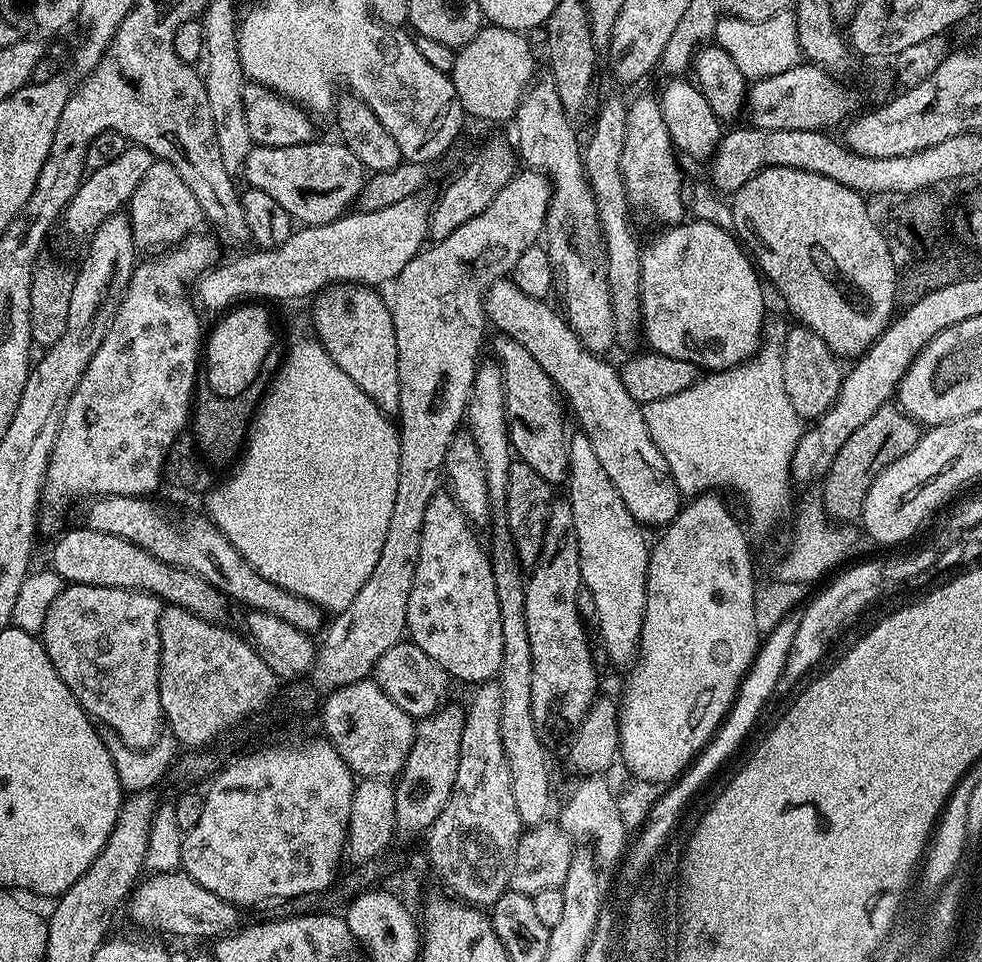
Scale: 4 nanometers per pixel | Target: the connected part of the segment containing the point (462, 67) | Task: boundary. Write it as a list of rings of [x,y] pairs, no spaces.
[[[495,26],[481,27],[480,33],[466,45],[459,49],[454,58],[454,66],[450,73],[454,82],[454,90],[460,99],[460,105],[469,117],[477,116],[480,120],[508,120],[515,117],[520,101],[524,99],[524,93],[537,79],[536,56],[528,45],[529,37],[522,32],[515,32],[509,28]]]

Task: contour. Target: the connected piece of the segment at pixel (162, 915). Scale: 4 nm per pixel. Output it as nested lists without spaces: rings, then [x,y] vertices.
[[[177,870],[175,872],[158,872],[141,879],[126,904],[126,912],[132,915],[136,924],[144,928],[153,928],[156,932],[169,932],[172,936],[189,936],[192,940],[204,940],[207,936],[219,938],[237,931],[240,920],[237,905],[218,898],[218,894],[210,894],[206,886],[198,886],[194,878],[190,878],[187,872]]]

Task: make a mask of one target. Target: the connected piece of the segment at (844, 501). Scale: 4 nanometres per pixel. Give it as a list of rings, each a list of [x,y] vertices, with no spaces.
[[[885,406],[878,409],[867,422],[862,422],[862,426],[858,426],[858,430],[854,430],[854,434],[850,434],[850,438],[846,438],[842,450],[834,454],[834,462],[822,477],[822,507],[825,513],[836,522],[855,521],[860,515],[874,478],[878,478],[878,474],[882,474],[882,470],[890,466],[890,462],[902,458],[902,454],[912,450],[920,441],[921,435],[921,425],[900,411],[899,407]]]

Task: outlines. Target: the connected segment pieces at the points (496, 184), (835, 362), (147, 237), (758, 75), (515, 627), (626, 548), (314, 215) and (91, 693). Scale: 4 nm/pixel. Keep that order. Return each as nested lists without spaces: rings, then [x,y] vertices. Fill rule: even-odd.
[[[504,140],[490,141],[477,154],[476,161],[457,180],[450,181],[440,197],[435,197],[430,217],[431,235],[436,240],[444,240],[454,234],[454,230],[462,226],[462,222],[470,222],[470,218],[482,214],[482,210],[486,210],[486,206],[490,206],[494,198],[498,198],[498,190],[502,190],[502,186],[506,186],[506,182],[510,182],[517,171],[518,156],[513,145]]]
[[[803,326],[795,327],[782,340],[782,378],[786,382],[786,394],[790,394],[790,406],[794,406],[801,421],[815,422],[822,414],[826,414],[826,410],[830,410],[838,398],[842,379],[841,361],[826,346],[826,342],[814,334],[814,330]]]
[[[156,160],[150,170],[146,170],[146,178],[138,182],[138,190],[134,190],[128,201],[126,213],[132,224],[133,240],[144,254],[163,254],[175,248],[202,224],[198,198],[194,198],[190,186],[182,182],[178,170],[174,170],[174,166],[165,160]]]
[[[791,11],[779,12],[765,20],[743,20],[737,16],[725,15],[717,19],[714,43],[730,58],[749,81],[770,78],[774,74],[786,74],[786,70],[801,63],[802,53],[798,46],[798,26]]]
[[[495,362],[481,363],[476,369],[472,398],[466,413],[466,428],[472,441],[478,446],[482,466],[488,483],[488,503],[490,505],[490,528],[496,533],[490,544],[490,559],[494,574],[494,590],[498,594],[498,610],[502,618],[502,666],[498,683],[502,690],[502,750],[506,750],[506,766],[510,766],[510,787],[514,789],[514,803],[518,805],[521,825],[535,826],[549,819],[548,807],[552,804],[552,776],[548,773],[548,752],[544,749],[540,731],[534,726],[534,714],[530,710],[530,682],[532,681],[532,659],[530,658],[530,634],[526,630],[526,572],[516,556],[514,538],[508,530],[506,514],[506,478],[514,459],[512,445],[508,439],[508,406],[504,395],[504,372]]]
[[[579,430],[573,431],[568,437],[567,488],[566,499],[572,506],[574,530],[578,538],[580,583],[583,591],[594,598],[592,616],[600,627],[600,644],[610,663],[631,665],[638,655],[646,610],[650,540],[644,537],[645,529],[636,521],[634,514],[626,510],[626,502],[622,502],[622,494],[614,490],[614,482],[610,482],[606,470],[602,470],[598,457],[594,454],[594,446],[590,446],[590,438],[586,438]]]
[[[316,143],[291,144],[277,148],[254,146],[248,157],[244,159],[242,169],[242,176],[248,179],[247,183],[251,187],[270,194],[270,198],[274,198],[274,202],[278,202],[278,206],[282,206],[282,210],[286,210],[286,214],[290,214],[293,221],[304,226],[329,224],[331,220],[337,220],[340,216],[345,215],[359,201],[360,191],[364,189],[366,179],[366,169],[362,166],[362,162],[358,162],[358,158],[354,158],[354,154],[344,143]]]
[[[68,584],[46,610],[42,639],[54,670],[78,698],[85,712],[105,729],[115,732],[128,748],[152,748],[166,728],[160,697],[160,621],[161,600],[148,592],[107,588],[89,584]]]

